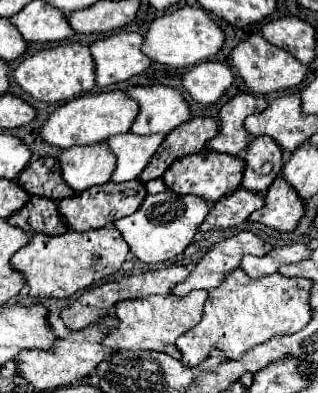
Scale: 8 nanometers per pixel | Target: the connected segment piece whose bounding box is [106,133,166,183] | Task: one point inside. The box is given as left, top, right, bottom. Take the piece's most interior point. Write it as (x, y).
(133, 152)

